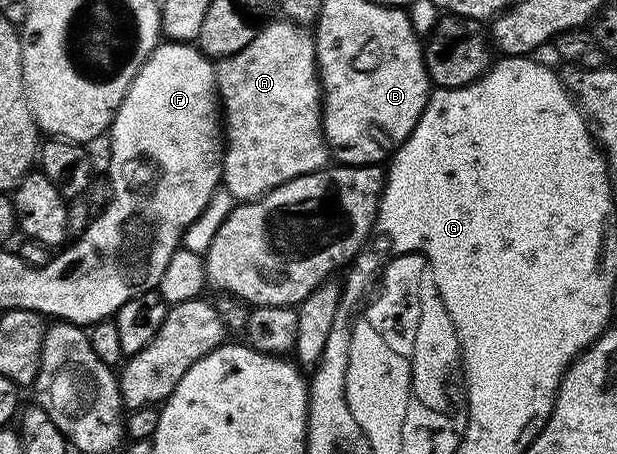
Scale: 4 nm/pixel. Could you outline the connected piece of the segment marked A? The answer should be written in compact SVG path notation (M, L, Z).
M288 21L273 22L266 22L261 32L255 37L255 41L251 41L251 45L247 45L247 49L239 49L239 53L220 60L215 67L219 107L223 112L223 135L227 140L223 147L223 187L237 201L259 199L262 195L267 194L269 191L274 191L276 187L291 181L295 177L303 177L307 173L315 173L321 167L326 166L331 159L331 152L325 142L325 132L321 130L323 96L321 93L321 81L317 74L317 54L315 53L312 34L306 28L298 27L295 23Z

